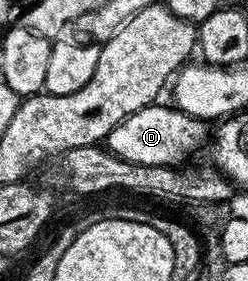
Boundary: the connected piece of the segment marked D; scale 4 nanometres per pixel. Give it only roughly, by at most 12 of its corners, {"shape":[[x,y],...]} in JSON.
{"shape":[[161,102],[107,138],[120,160],[177,166],[206,147],[211,128]]}

